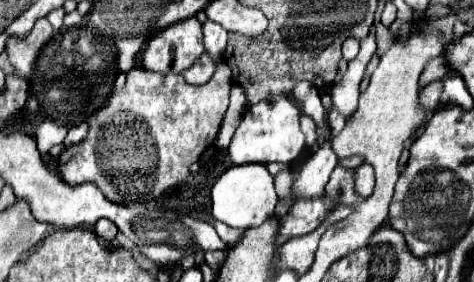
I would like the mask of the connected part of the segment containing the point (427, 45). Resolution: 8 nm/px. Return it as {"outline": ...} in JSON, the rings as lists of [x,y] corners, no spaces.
{"outline":[[[414,26],[412,36],[406,44],[394,44],[382,58],[378,68],[370,76],[370,84],[366,92],[360,96],[356,112],[346,118],[344,130],[332,140],[332,150],[338,156],[338,160],[360,156],[364,164],[370,164],[374,168],[376,184],[372,196],[364,198],[356,192],[356,170],[358,168],[342,168],[340,164],[334,168],[330,182],[326,186],[324,202],[338,202],[338,204],[350,204],[352,214],[348,214],[344,220],[334,222],[326,228],[326,232],[320,238],[320,246],[342,246],[342,248],[364,248],[368,244],[368,238],[386,222],[388,216],[388,204],[394,194],[394,184],[400,176],[398,172],[398,160],[402,152],[402,142],[408,140],[414,130],[424,122],[424,112],[418,104],[418,78],[424,70],[424,66],[440,56],[444,50],[442,40],[438,38],[438,30],[426,26]]]}

